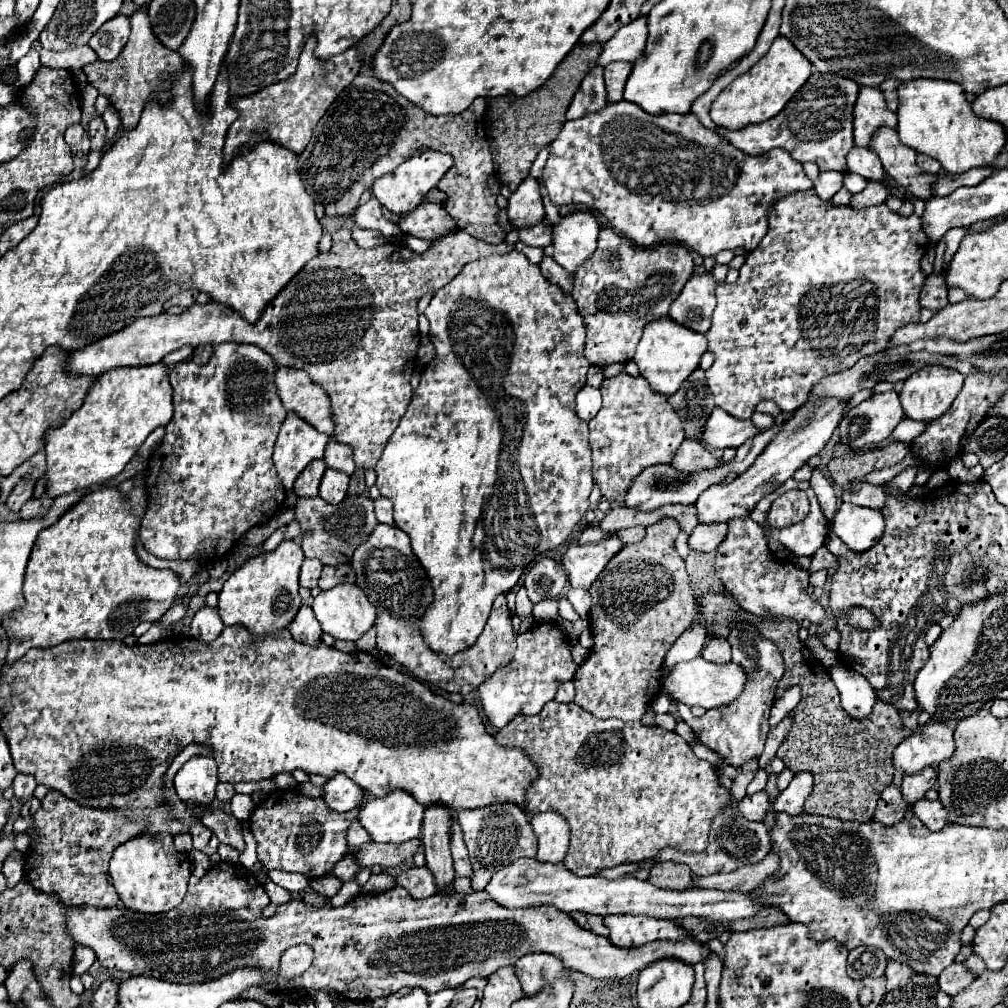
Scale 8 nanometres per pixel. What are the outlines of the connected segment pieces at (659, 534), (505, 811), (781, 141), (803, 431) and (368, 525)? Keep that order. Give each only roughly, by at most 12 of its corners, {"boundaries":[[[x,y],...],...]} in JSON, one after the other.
{"boundaries":[[[673,518],[589,586],[575,704],[639,722],[697,602]],[[515,804],[461,810],[473,890],[537,852]],[[813,72],[771,120],[725,138],[847,172],[859,84]],[[849,400],[805,402],[761,458],[695,502],[699,522],[749,516],[829,442]],[[369,496],[297,498],[305,558],[339,566],[377,526]]]}

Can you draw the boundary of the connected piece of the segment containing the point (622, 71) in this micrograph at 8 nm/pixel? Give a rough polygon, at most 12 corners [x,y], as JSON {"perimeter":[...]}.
{"perimeter":[[631,62],[605,66],[609,102],[623,100]]}

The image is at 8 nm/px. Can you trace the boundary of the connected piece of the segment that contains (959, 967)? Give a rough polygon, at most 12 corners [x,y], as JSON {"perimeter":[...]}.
{"perimeter":[[961,962],[939,974],[939,988],[953,998],[967,988],[971,976]]}

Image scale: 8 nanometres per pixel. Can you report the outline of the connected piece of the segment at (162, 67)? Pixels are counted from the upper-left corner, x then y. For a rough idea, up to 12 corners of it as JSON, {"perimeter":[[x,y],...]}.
{"perimeter":[[130,17],[127,46],[113,62],[85,66],[89,84],[137,126],[149,100],[171,102],[183,58]]}

